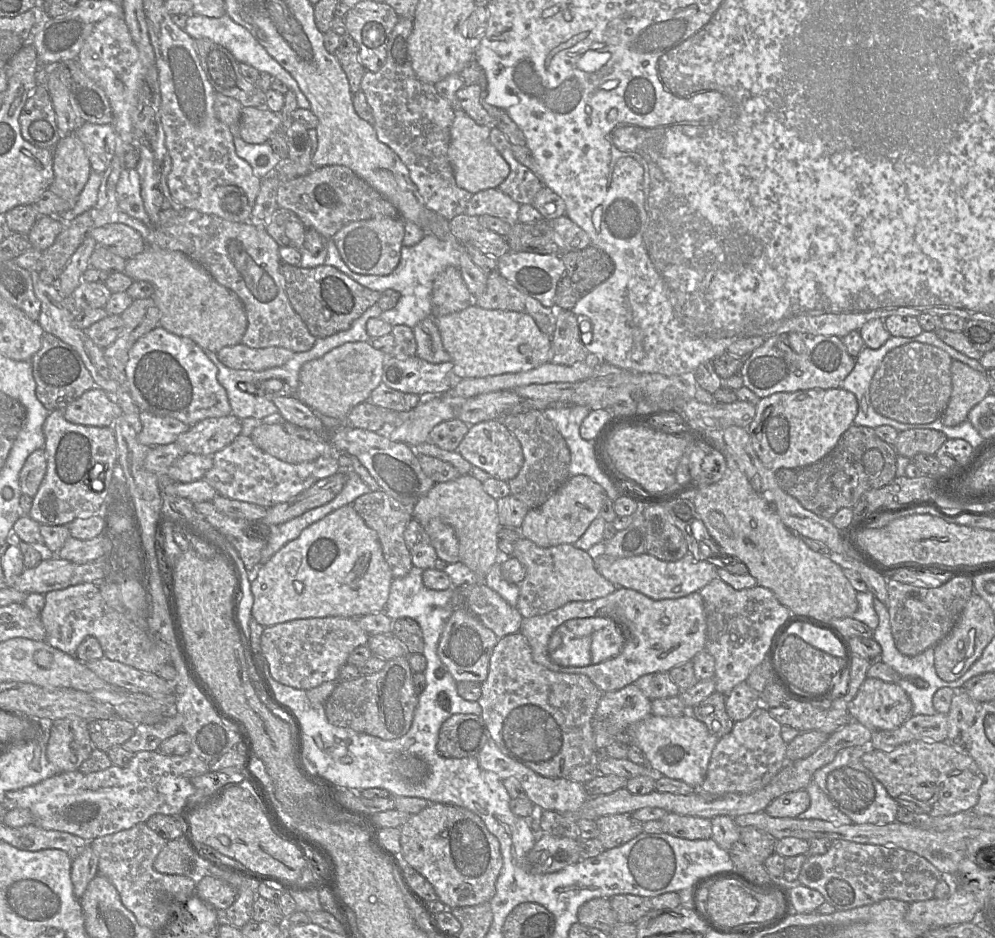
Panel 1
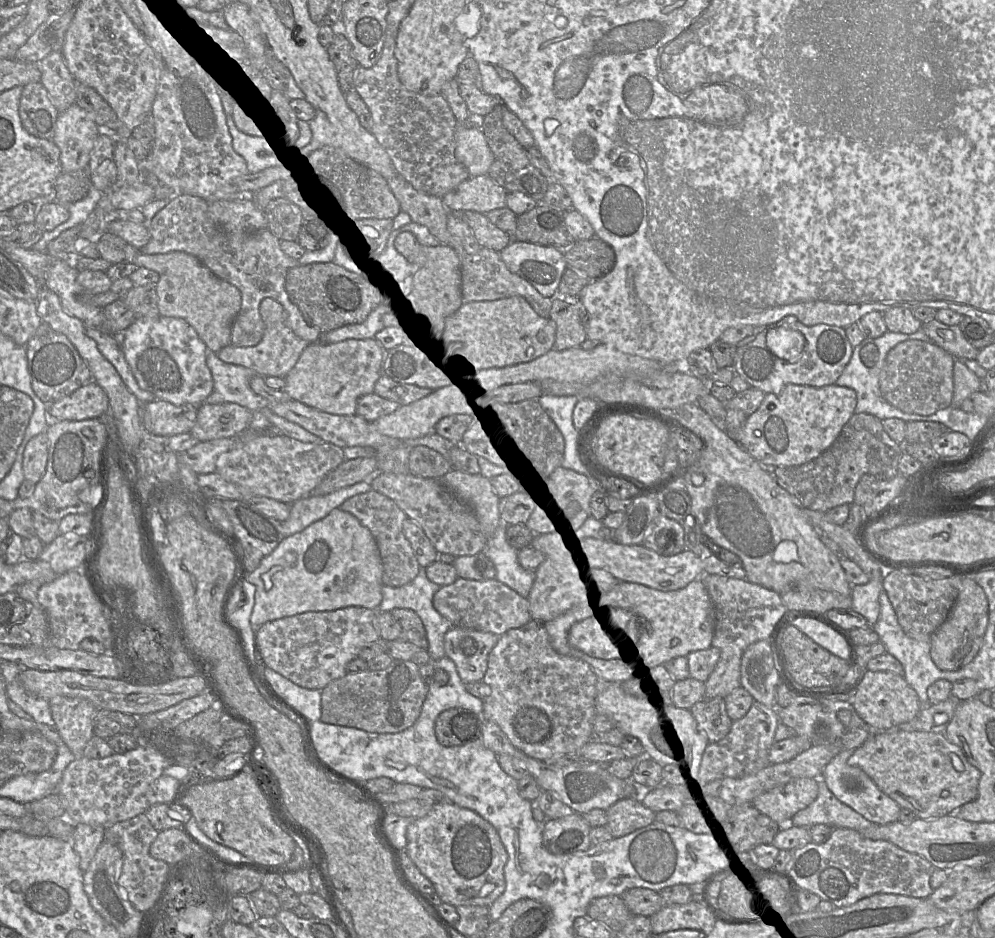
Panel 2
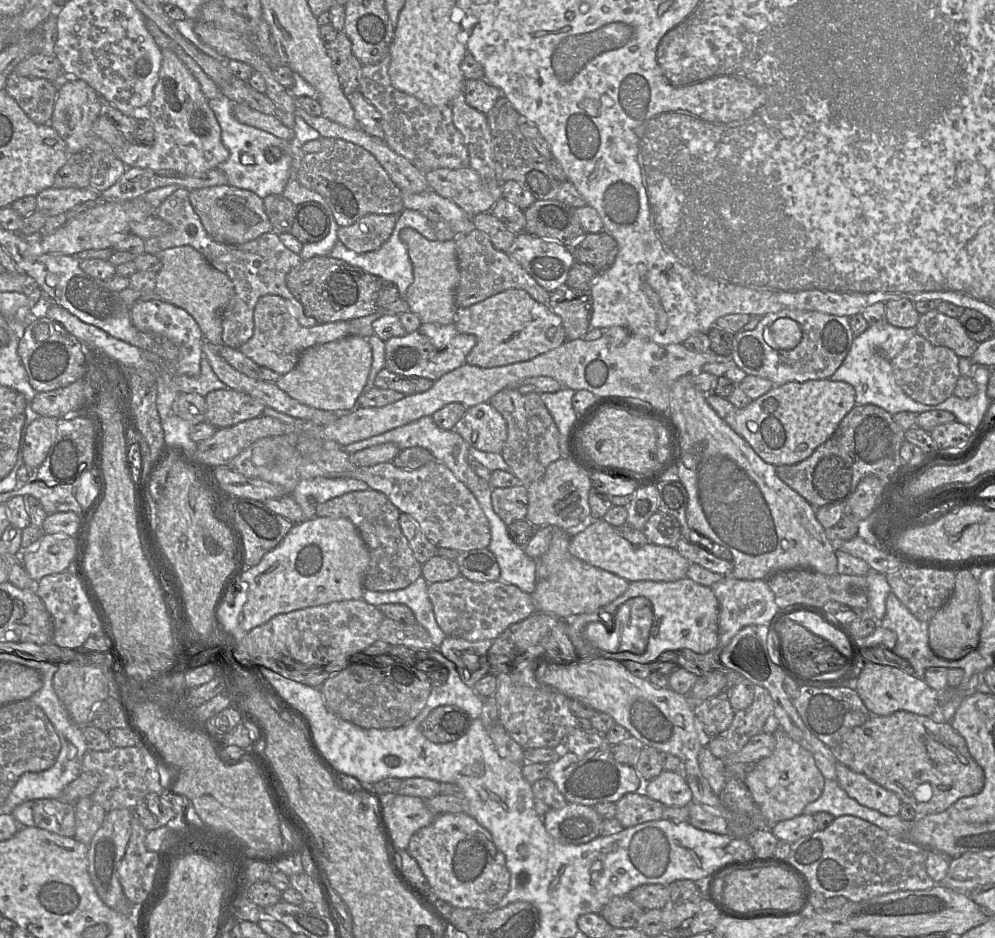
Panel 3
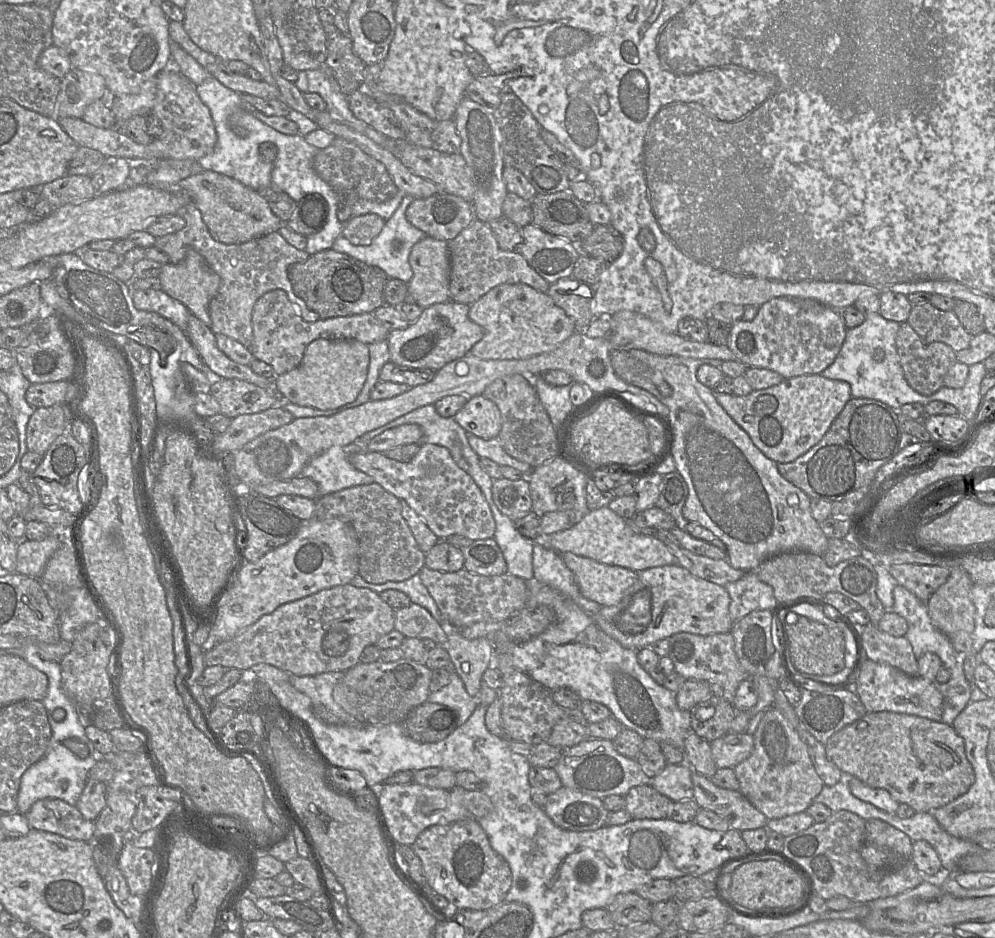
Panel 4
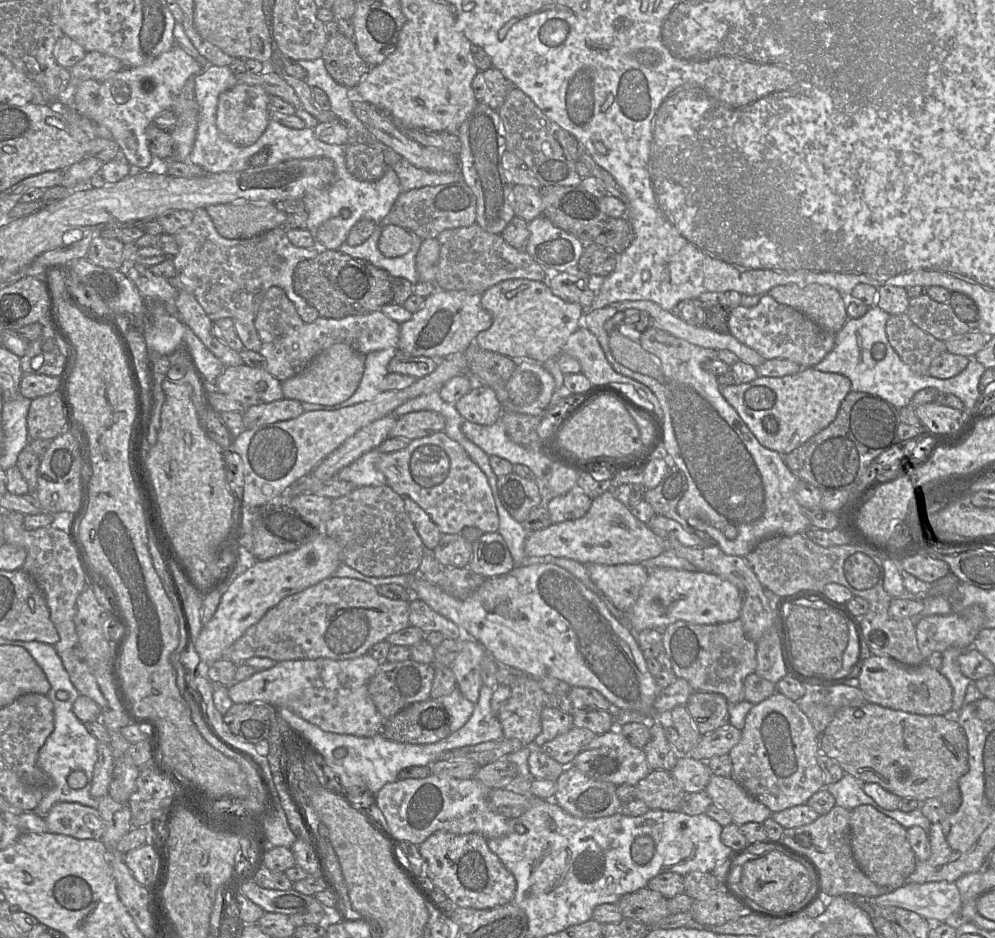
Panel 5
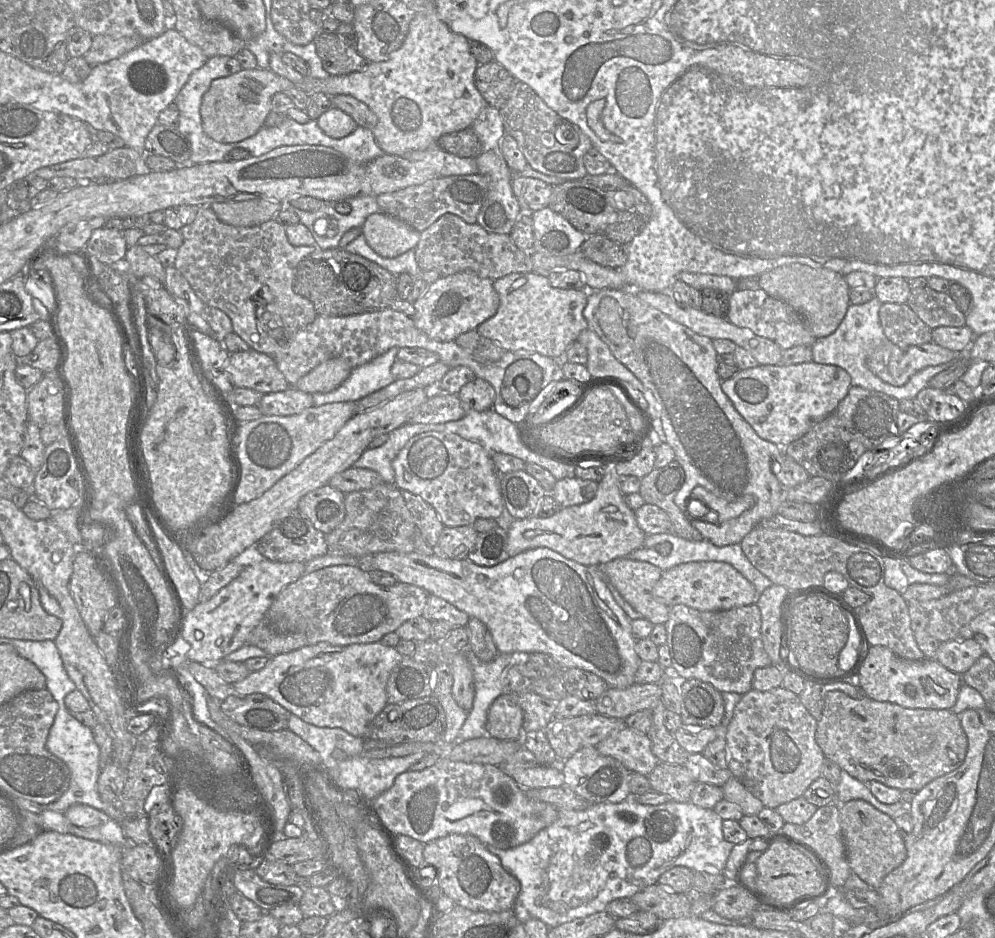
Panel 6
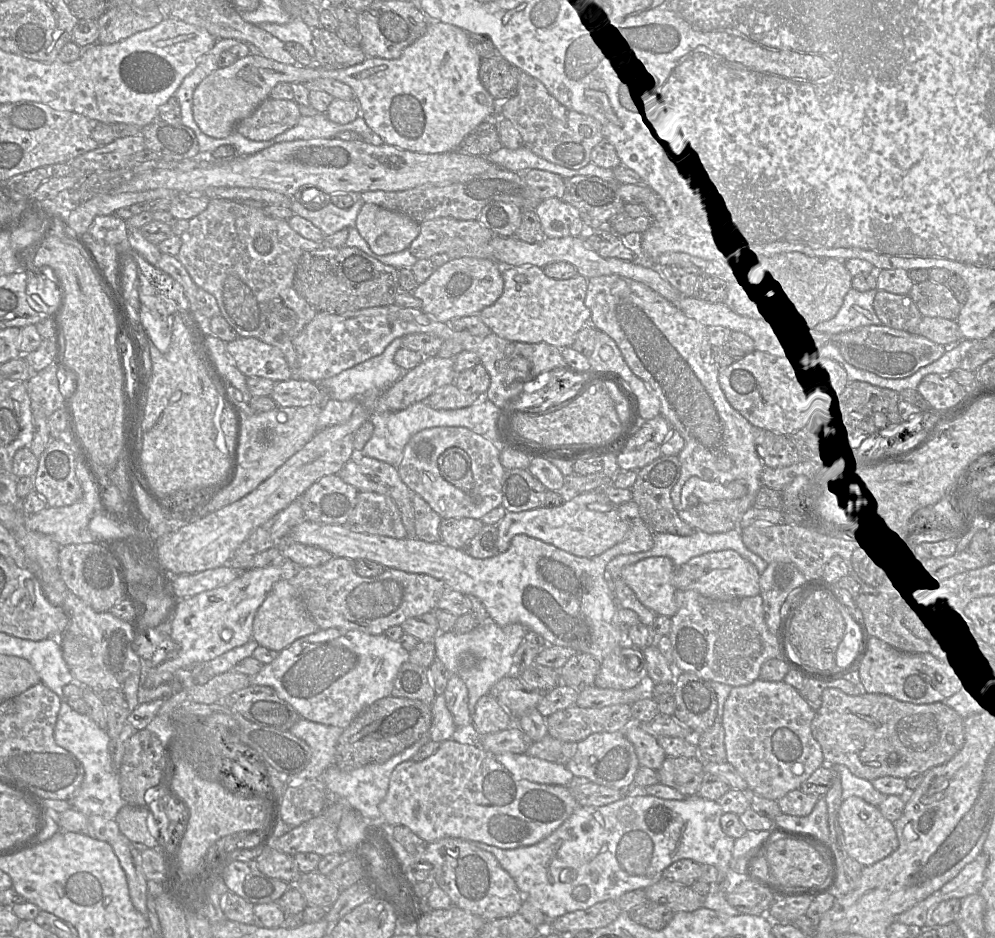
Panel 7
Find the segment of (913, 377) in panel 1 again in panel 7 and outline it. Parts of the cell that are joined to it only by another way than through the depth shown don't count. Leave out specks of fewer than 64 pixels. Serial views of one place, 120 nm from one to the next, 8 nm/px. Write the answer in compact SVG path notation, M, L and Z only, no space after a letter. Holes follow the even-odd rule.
M877 290L873 309L882 325L917 334L922 315L909 295Z

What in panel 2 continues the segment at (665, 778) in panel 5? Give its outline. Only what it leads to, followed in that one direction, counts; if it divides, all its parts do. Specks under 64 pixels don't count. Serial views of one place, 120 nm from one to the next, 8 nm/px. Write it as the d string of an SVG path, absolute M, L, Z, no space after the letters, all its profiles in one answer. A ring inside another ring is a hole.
M634 797L623 798L607 810L607 824L613 838L625 836L655 821L656 813Z

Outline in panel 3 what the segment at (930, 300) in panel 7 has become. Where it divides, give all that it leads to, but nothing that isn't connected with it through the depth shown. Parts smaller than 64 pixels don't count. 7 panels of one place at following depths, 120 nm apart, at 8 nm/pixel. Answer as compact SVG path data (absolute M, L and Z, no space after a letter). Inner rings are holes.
M937 309L920 315L915 328L932 345L950 348L959 357L971 358L978 347L978 343L966 334L958 318Z

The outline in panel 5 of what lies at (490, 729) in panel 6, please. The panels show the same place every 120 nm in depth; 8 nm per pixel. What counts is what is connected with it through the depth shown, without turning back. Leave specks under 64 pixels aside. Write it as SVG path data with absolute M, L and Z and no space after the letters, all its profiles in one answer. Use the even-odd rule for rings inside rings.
M529 675L518 678L510 689L511 694L497 715L504 738L518 739L523 746L532 744L542 731L541 713L547 706L548 694Z

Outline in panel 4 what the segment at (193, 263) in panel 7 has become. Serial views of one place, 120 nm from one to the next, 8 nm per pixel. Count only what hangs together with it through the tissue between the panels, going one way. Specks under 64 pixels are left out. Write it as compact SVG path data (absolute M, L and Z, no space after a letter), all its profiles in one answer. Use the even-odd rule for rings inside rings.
M193 202L185 204L176 214L185 220L185 226L175 233L157 237L154 246L164 252L172 264L180 263L188 248L193 248L220 276L221 284L218 292L209 303L210 328L214 334L226 335L249 348L253 341L254 304L263 294L275 289L286 292L289 301L298 307L304 321L315 322L320 319L316 312L309 310L305 302L294 294L288 278L288 267L304 262L310 256L305 249L296 249L278 231L241 244L223 244L213 239L201 212Z

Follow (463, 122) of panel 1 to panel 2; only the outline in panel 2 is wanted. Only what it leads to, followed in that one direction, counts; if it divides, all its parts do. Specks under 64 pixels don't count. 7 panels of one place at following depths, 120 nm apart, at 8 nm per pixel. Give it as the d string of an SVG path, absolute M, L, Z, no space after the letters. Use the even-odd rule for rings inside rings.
M458 124L455 131L456 159L471 177L488 175L494 161L484 132L476 125Z

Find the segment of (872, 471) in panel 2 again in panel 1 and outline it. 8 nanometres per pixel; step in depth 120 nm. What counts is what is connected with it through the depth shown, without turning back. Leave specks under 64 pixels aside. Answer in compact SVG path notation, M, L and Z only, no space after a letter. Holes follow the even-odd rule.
M852 424L836 446L821 460L799 468L780 468L774 474L779 487L797 499L805 509L831 520L841 508L853 508L867 490L878 489L891 483L896 478L897 458L894 446L879 438L874 428Z

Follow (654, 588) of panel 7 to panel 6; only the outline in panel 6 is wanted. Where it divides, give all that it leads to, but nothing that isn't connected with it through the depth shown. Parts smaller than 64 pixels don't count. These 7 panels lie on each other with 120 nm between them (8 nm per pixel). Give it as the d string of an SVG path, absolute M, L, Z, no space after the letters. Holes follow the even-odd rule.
M628 557L614 559L601 568L607 581L643 618L654 625L667 622L671 608L653 594L663 573L661 569Z

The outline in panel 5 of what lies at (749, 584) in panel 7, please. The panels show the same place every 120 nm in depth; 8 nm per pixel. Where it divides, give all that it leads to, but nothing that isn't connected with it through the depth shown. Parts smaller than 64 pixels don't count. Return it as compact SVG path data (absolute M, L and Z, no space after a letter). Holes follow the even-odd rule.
M675 568L652 570L633 607L627 611L625 622L634 633L646 629L663 631L677 621L710 625L739 619L743 606L741 591L729 581L699 570Z

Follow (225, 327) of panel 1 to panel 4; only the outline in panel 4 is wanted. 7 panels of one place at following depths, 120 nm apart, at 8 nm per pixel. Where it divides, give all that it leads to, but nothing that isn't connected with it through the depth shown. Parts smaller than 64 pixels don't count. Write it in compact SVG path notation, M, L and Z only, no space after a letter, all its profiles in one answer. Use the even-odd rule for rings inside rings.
M188 248L184 259L178 264L166 263L160 269L161 290L170 297L183 303L192 315L210 327L209 303L216 295L221 284L220 276L206 263L204 258L193 248Z

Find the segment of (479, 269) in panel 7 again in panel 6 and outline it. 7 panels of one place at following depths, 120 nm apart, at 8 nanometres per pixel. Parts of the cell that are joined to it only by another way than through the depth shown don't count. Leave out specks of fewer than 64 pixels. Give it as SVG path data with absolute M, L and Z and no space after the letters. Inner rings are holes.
M472 271L440 277L414 302L415 314L412 318L416 327L429 337L445 342L455 341L459 335L477 329L499 308L500 299L493 284L494 280L481 278Z

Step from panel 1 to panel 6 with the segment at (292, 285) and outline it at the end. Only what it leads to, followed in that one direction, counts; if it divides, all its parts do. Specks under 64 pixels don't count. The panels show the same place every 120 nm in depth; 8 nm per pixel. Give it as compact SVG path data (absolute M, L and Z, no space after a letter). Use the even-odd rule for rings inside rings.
M344 248L317 249L303 258L293 282L296 294L310 300L317 315L344 317L386 309L398 298L397 276Z

